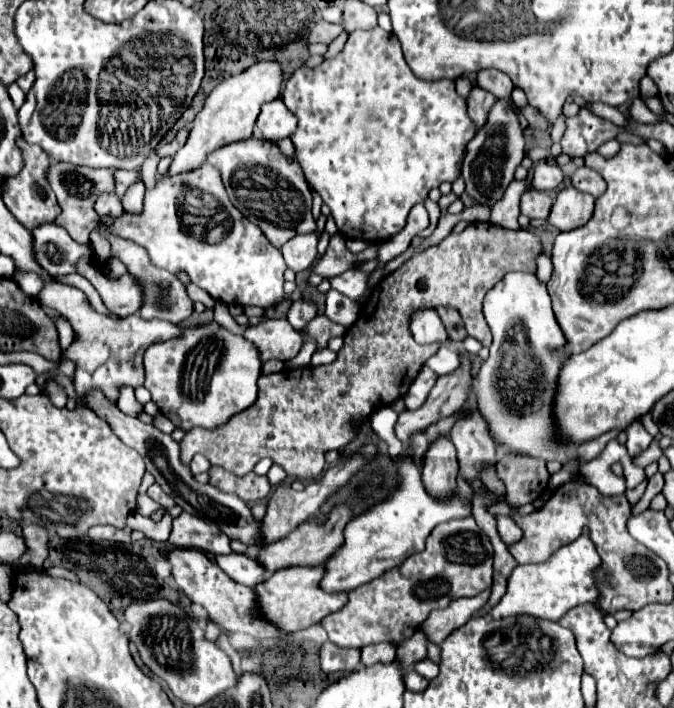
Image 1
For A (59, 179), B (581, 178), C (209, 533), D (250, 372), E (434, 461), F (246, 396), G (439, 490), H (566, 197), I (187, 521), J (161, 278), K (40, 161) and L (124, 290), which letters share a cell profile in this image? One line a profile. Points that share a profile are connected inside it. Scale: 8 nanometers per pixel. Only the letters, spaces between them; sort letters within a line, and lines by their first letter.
A
B
C I
D F
E G
H
J
K
L

